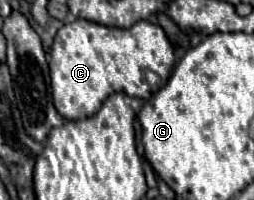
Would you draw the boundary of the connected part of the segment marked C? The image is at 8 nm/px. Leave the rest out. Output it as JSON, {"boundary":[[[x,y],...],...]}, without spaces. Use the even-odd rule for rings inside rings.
{"boundary":[[[74,20],[64,24],[52,44],[50,52],[50,84],[52,100],[60,116],[66,120],[78,120],[92,116],[100,110],[102,102],[114,92],[126,92],[128,96],[148,100],[158,88],[162,88],[174,68],[174,50],[164,30],[150,20],[140,20],[132,28],[122,30],[114,26],[102,26],[90,20]],[[146,70],[160,76],[156,86],[150,86],[144,78]]]}

